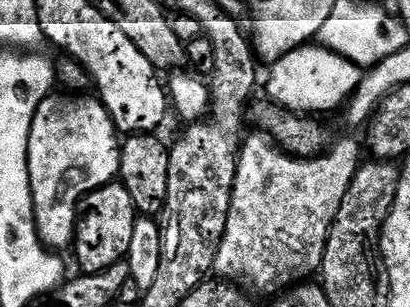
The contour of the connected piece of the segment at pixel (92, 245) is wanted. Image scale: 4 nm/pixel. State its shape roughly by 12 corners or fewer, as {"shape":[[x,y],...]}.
{"shape":[[121,182],[78,203],[72,252],[83,273],[125,260],[136,219]]}

